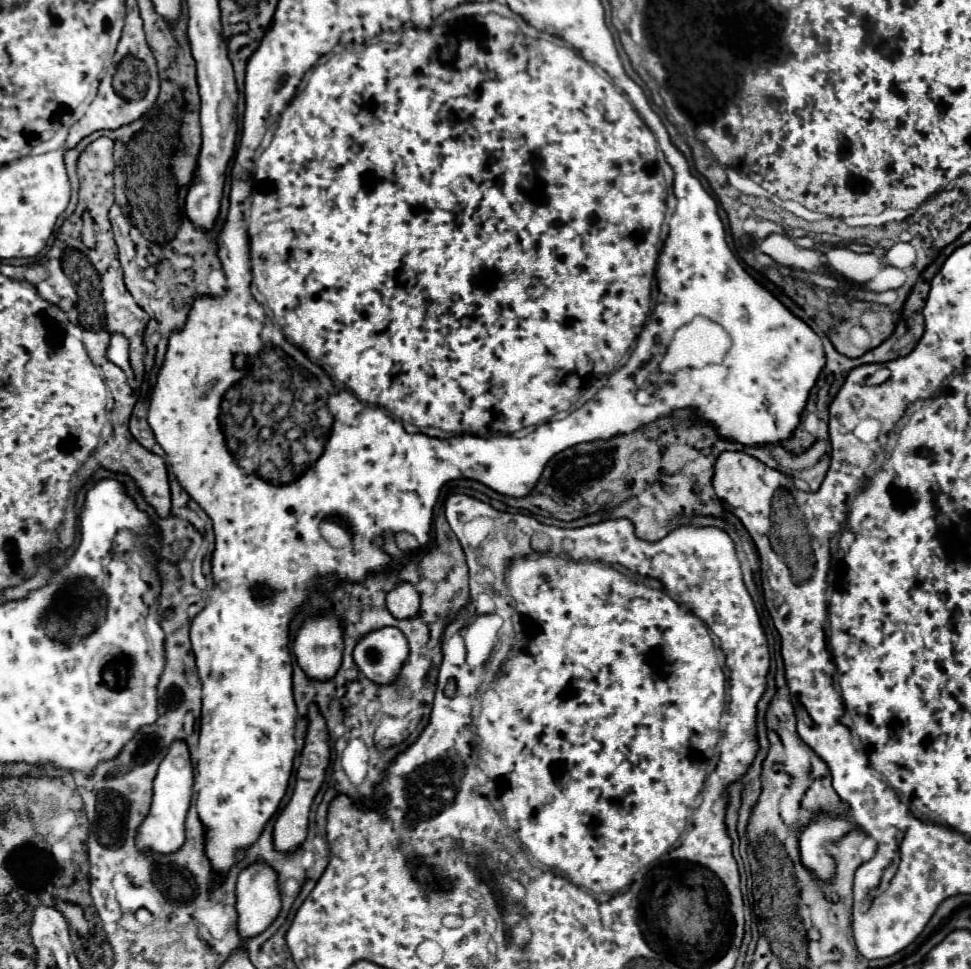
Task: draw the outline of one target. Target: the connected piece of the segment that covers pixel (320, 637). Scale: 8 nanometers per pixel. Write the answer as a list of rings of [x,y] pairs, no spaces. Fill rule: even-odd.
[[[332,615],[304,621],[294,639],[298,665],[312,681],[330,681],[338,673],[342,649],[342,631]]]

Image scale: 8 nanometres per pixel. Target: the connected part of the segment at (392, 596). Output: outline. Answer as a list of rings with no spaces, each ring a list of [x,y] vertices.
[[[398,585],[387,594],[386,607],[396,619],[412,619],[420,611],[420,593],[414,585]]]

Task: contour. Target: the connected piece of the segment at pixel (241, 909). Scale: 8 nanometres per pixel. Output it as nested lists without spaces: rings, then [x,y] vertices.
[[[254,863],[254,865],[246,867],[238,875],[236,911],[238,911],[238,925],[236,925],[236,929],[238,929],[238,935],[244,941],[260,935],[262,931],[266,931],[268,925],[276,919],[276,915],[280,911],[280,891],[278,891],[278,885],[276,885],[276,873],[268,865]]]

